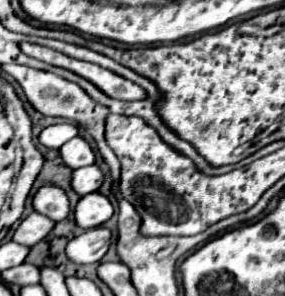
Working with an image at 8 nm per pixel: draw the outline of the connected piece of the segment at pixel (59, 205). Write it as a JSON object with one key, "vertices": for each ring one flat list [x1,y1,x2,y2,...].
{"vertices":[[56,185,40,187,32,199,32,207,34,207,34,211,50,217,56,223,66,219,66,215,70,213,70,203,68,203,64,189,56,187]]}

